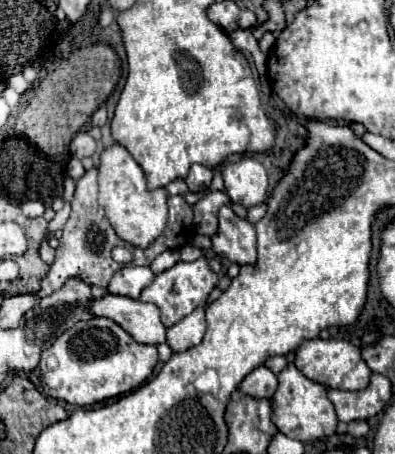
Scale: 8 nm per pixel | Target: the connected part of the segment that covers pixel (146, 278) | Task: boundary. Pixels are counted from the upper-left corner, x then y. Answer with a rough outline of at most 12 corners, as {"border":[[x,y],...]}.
{"border":[[125,266],[113,274],[109,292],[139,298],[153,282],[149,266]]}

